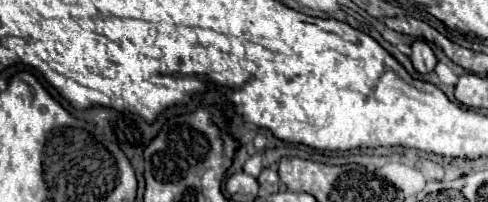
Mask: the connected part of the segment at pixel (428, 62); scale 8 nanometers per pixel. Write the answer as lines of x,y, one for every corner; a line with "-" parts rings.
414,40
410,60
412,60
412,66
416,68
416,72
420,72
420,74
432,72
434,66
436,66
436,62
438,62
436,56
434,56
434,52
432,52
432,48
424,40

